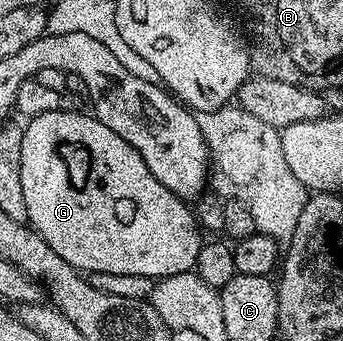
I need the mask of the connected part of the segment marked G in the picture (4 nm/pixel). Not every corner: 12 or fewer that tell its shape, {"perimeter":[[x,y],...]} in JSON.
{"perimeter":[[96,115],[23,129],[28,224],[82,274],[190,272],[190,206]]}

